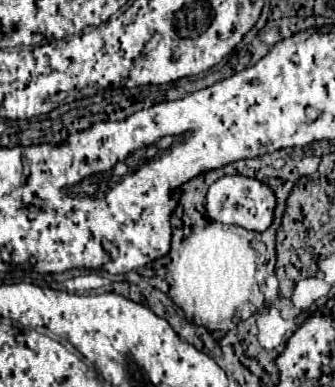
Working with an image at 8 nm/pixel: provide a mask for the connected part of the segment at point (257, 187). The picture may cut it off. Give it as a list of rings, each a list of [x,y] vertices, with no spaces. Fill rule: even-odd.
[[[223,176],[209,186],[207,192],[207,214],[223,224],[237,224],[253,232],[265,232],[275,218],[277,198],[273,190],[255,178],[247,176]]]

